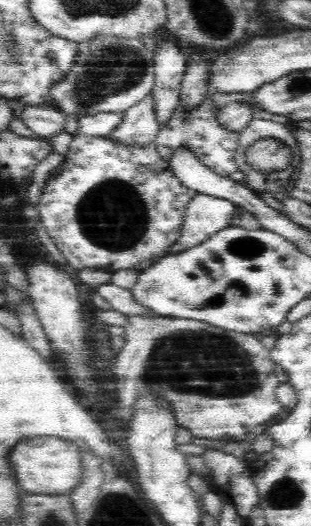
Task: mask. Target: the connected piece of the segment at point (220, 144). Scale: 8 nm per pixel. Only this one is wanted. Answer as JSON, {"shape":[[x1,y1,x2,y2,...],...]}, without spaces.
{"shape":[[210,96,205,98,205,102,199,108,195,108,191,112,186,112,179,104,177,110,173,112,171,120,159,130,154,140,157,151,161,153,163,160,170,163,175,154,175,148,185,145,203,165,209,166,209,169,215,171,217,175,228,177,237,172,238,165,233,156,235,156,235,149,239,142,239,132,227,132,217,122,216,114,218,112,218,108,212,106]]}

